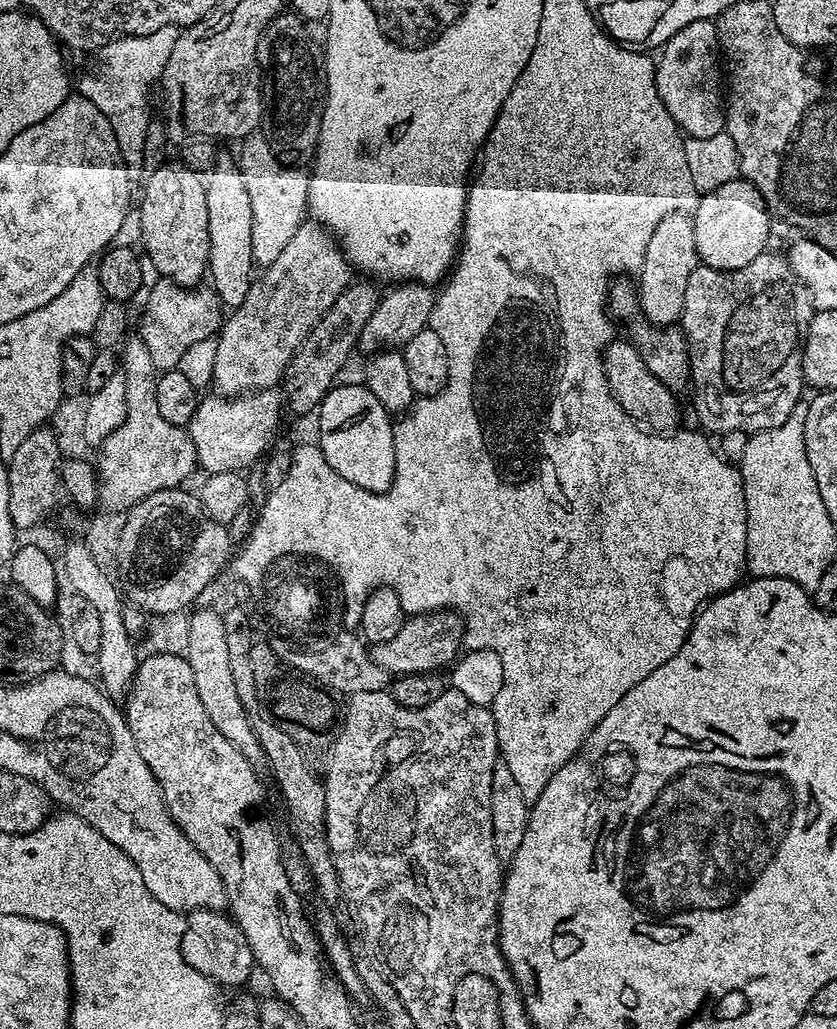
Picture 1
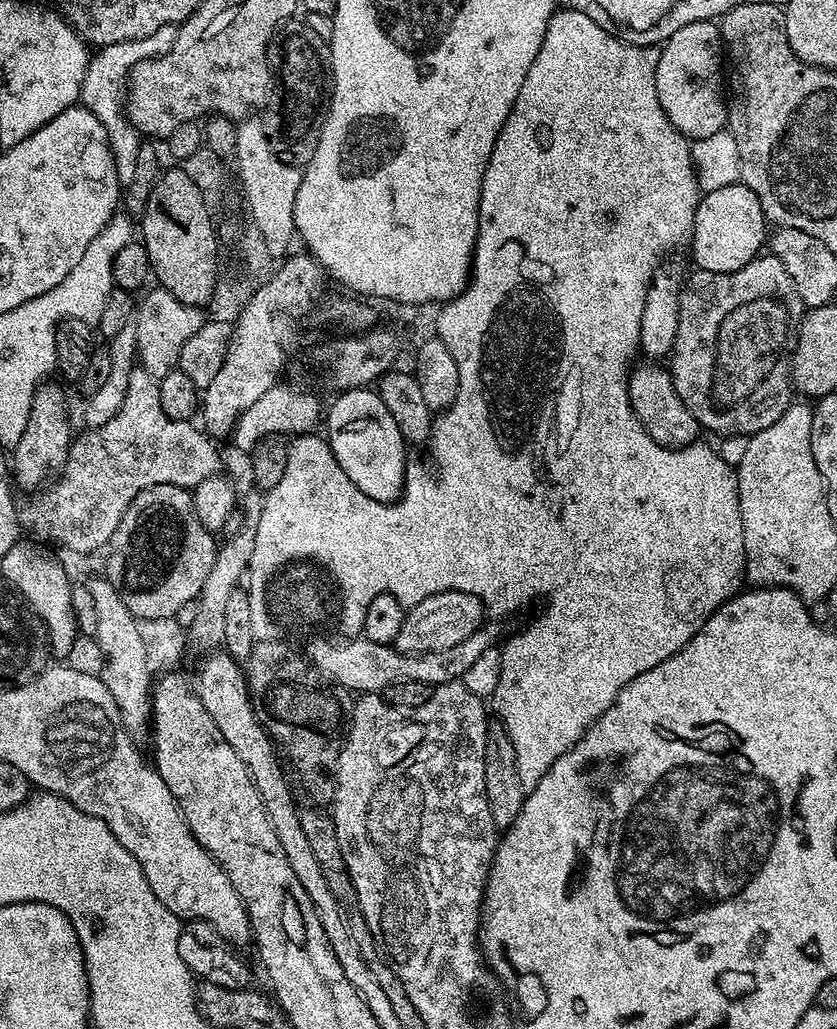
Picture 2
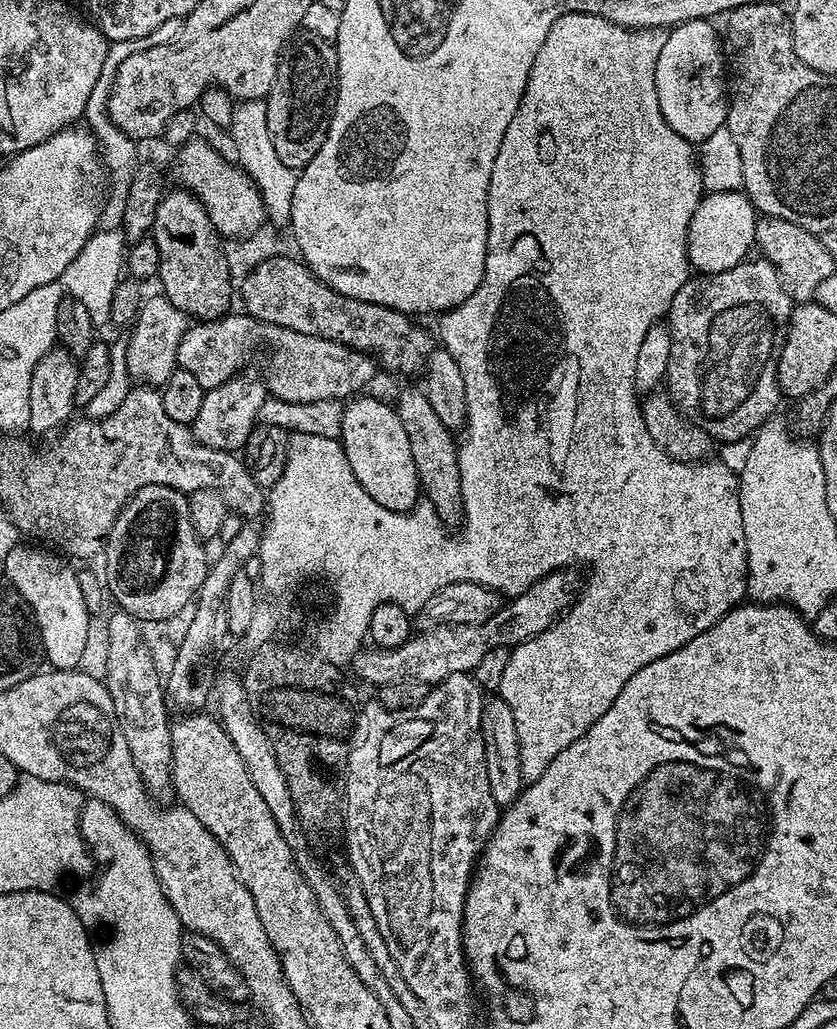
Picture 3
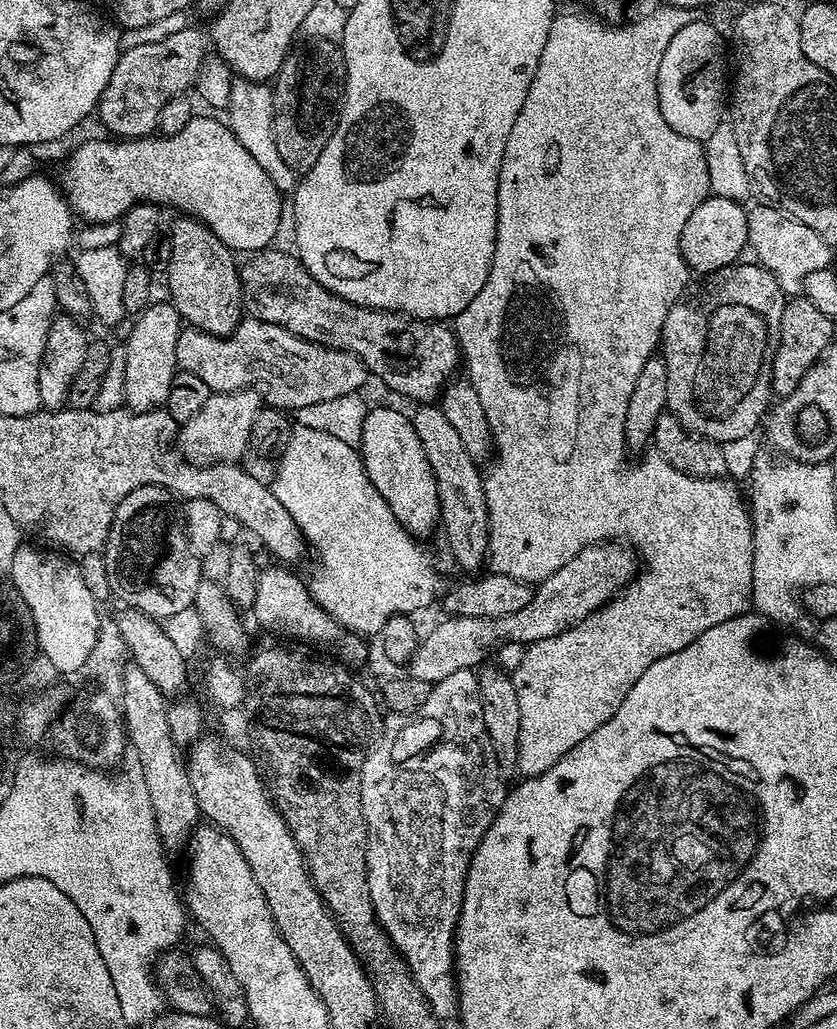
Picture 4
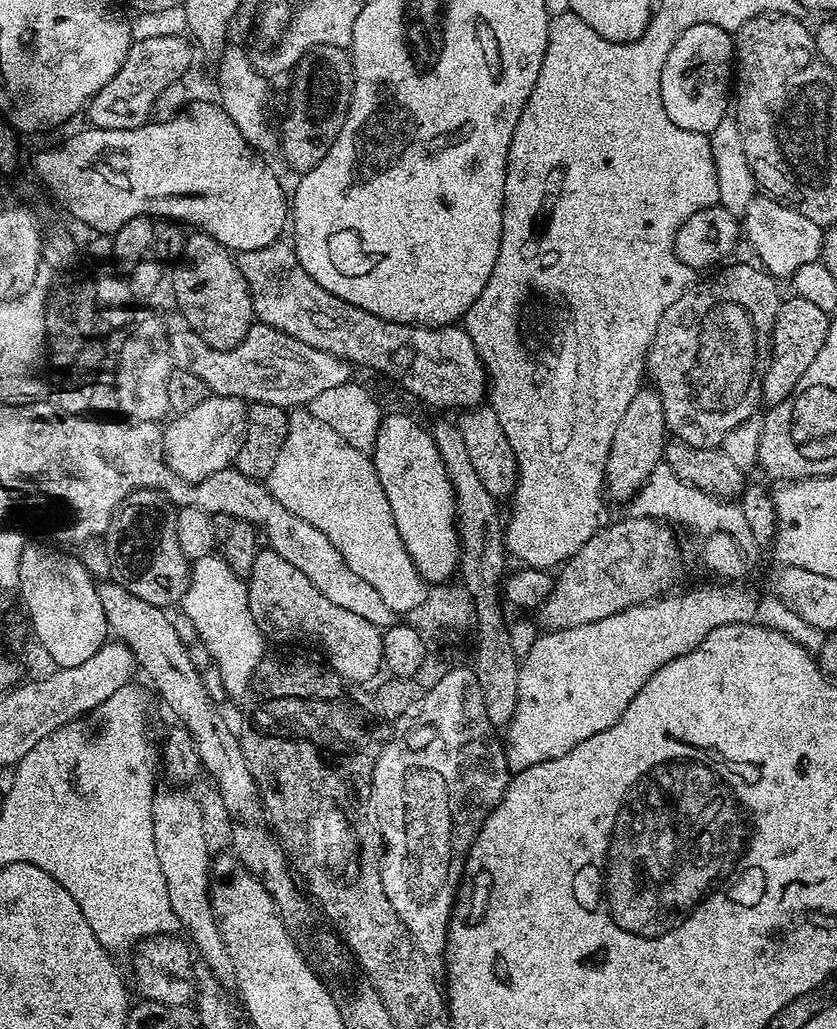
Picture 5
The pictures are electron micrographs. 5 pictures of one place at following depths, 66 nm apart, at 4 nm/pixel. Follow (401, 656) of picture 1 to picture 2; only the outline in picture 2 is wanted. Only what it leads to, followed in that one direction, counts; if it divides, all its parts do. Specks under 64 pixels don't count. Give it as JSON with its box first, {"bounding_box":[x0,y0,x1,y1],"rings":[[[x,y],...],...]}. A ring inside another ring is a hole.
{"bounding_box":[394,592,486,656],"rings":[[[439,592],[430,598],[422,598],[422,602],[405,611],[402,630],[398,630],[394,647],[397,652],[404,652],[408,656],[450,650],[450,646],[458,646],[458,642],[466,642],[466,638],[481,631],[483,624],[480,623],[483,622],[484,616],[486,617],[484,603],[474,594]]]}

